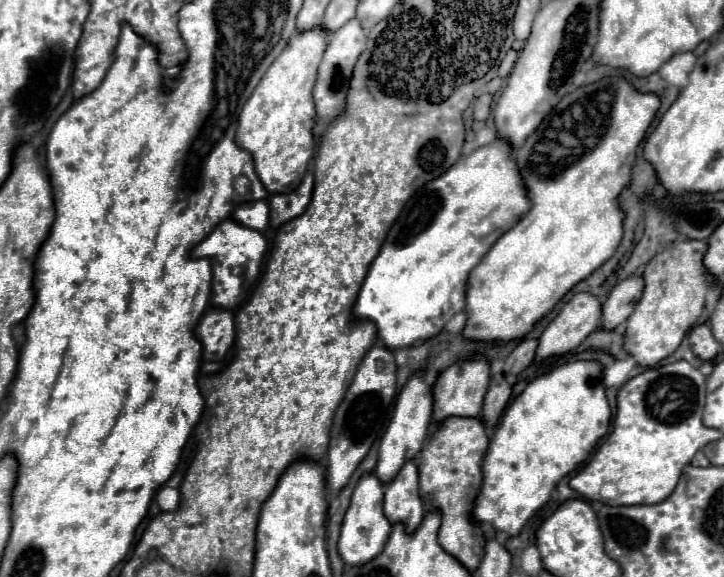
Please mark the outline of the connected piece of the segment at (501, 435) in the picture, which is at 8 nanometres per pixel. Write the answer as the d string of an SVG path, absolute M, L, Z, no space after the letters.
M570 361L530 381L510 403L482 461L484 481L474 509L478 521L490 523L496 531L518 535L524 523L550 499L556 483L586 461L594 445L608 433L612 419L602 373L604 365L600 361Z

